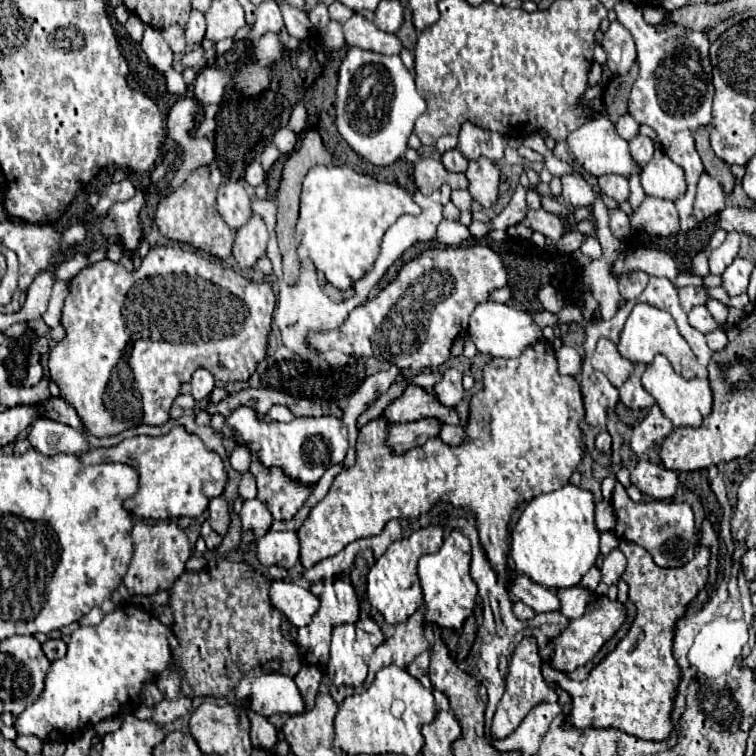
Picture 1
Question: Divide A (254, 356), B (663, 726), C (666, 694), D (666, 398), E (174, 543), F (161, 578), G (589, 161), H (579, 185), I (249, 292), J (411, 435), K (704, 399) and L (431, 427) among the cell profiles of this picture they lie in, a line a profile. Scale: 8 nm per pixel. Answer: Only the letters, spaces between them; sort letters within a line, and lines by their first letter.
A I
B C
D K
E F
G
H
J L

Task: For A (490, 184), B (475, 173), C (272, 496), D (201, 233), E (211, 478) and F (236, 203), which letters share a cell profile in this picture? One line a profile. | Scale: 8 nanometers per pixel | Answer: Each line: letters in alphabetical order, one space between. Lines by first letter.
A B
C
D
E
F

